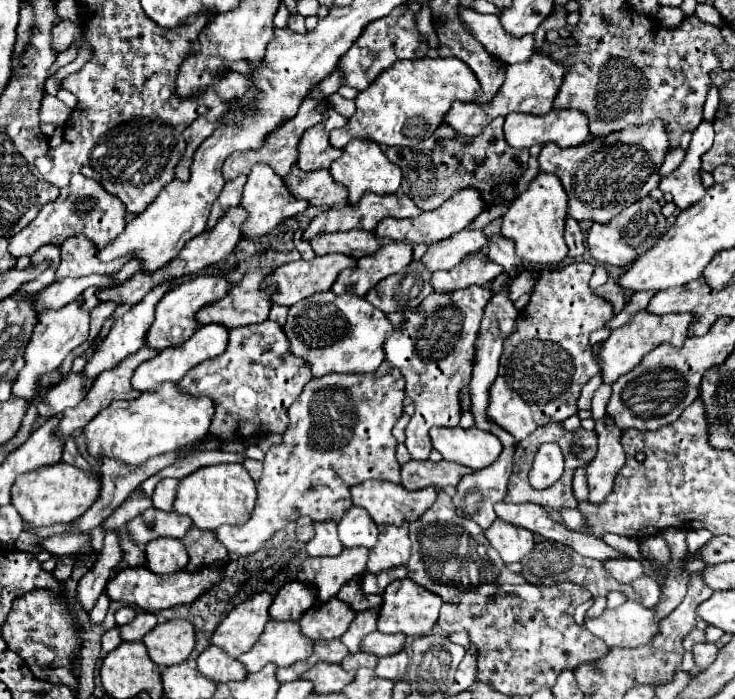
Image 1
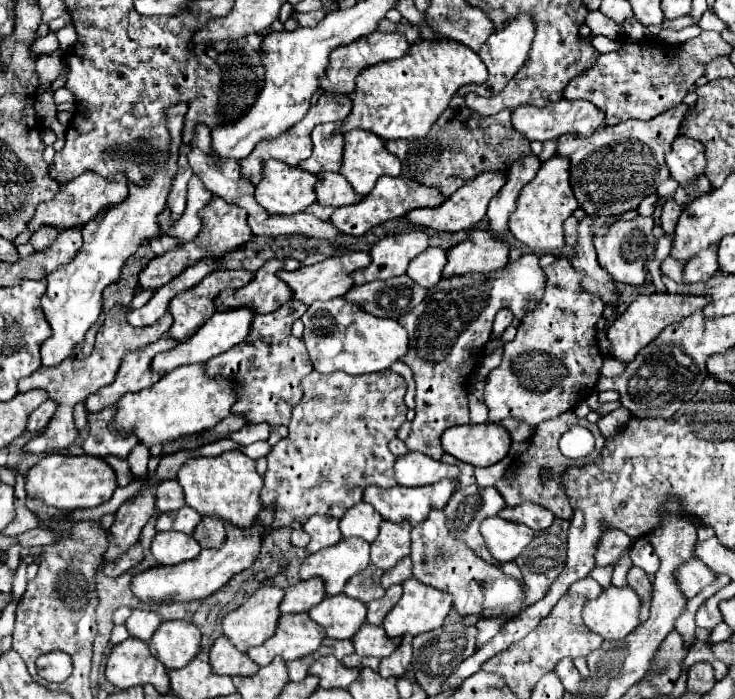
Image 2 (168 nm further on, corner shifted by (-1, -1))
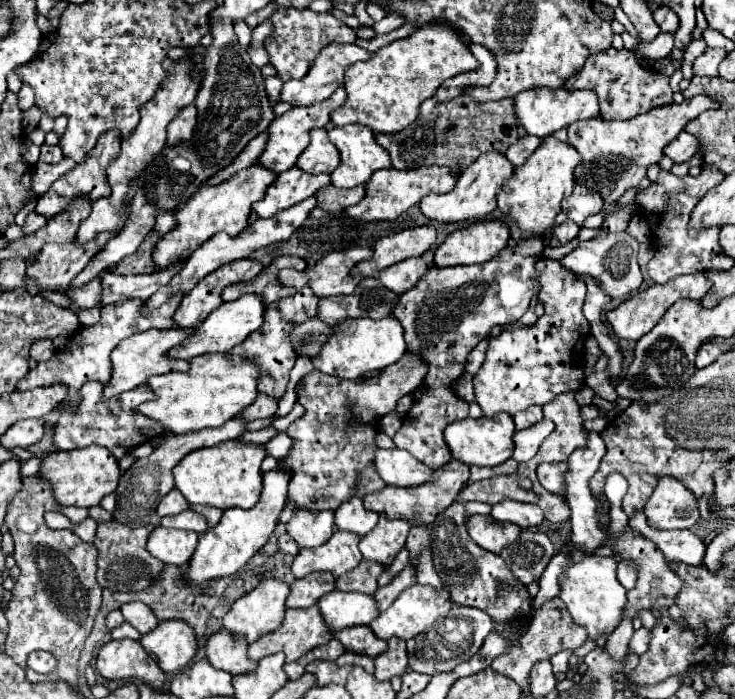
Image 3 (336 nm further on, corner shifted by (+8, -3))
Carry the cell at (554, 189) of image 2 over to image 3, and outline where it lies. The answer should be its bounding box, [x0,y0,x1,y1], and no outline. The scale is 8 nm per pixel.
[498,136,580,236]

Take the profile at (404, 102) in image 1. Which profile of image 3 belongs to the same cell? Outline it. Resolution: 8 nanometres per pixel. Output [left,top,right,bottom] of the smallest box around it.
[330,22,478,134]

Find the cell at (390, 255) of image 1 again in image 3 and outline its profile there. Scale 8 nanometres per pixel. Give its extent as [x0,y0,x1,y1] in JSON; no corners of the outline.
[352,226,436,278]

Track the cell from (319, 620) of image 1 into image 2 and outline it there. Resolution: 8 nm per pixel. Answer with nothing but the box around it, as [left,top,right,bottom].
[309,594,367,638]

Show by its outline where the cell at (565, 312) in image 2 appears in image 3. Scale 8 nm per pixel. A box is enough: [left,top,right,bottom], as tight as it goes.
[474,258,590,418]

